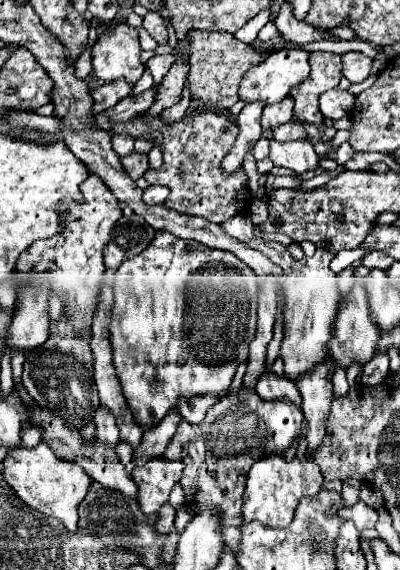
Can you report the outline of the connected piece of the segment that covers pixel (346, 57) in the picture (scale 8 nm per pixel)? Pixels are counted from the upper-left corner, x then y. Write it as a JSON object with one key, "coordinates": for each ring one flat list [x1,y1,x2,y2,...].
{"coordinates":[[358,51,344,53,342,63,344,63,342,73,350,83,362,83,370,75,370,69,372,69,372,59]]}

